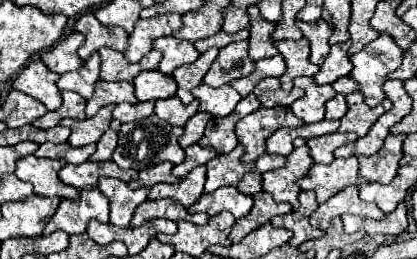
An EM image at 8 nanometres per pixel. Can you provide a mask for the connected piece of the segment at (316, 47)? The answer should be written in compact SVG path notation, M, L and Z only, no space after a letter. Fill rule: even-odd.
M319 19L317 23L305 23L305 21L297 21L295 23L303 37L311 43L311 63L315 65L321 65L325 55L329 53L329 35L331 35L331 29L329 29L329 23L325 23L323 19Z

